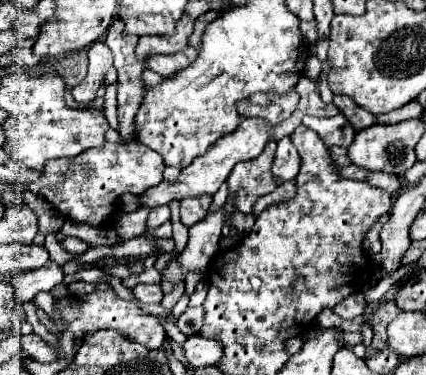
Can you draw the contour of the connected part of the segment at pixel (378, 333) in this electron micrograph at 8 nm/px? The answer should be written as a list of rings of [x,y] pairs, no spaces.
[[[381,301],[367,317],[367,323],[373,329],[373,343],[365,351],[365,359],[375,357],[377,353],[387,349],[387,325],[399,315],[401,311],[397,309],[395,301]]]

